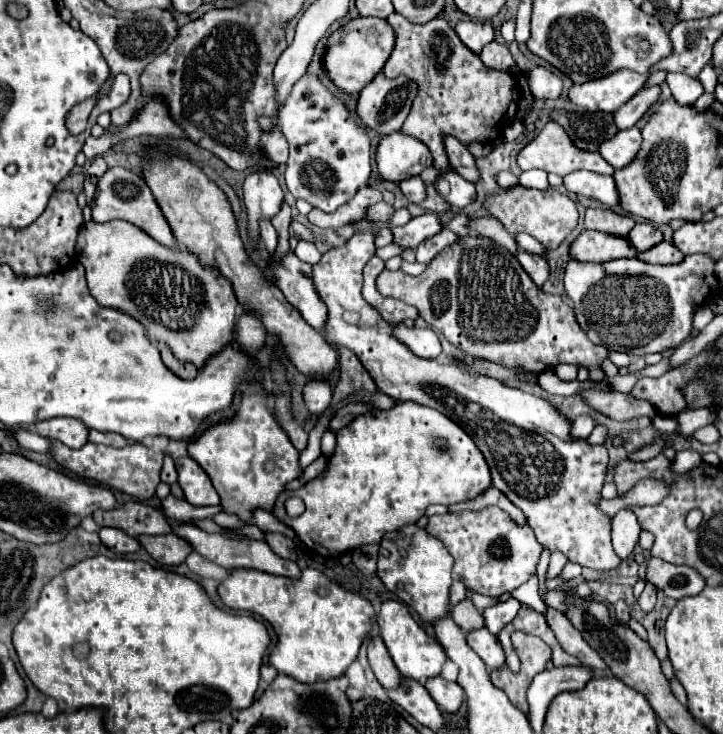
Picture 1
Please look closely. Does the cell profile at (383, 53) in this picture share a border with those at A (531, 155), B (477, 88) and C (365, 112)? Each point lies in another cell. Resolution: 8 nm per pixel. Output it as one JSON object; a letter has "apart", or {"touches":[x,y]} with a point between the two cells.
{"A":"apart","B":{"touches":[394,43]},"C":{"touches":[368,83]}}

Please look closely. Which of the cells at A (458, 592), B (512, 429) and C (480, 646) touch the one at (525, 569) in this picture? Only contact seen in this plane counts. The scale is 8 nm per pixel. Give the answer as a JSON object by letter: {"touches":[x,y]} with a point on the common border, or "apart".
{"A":{"touches":[462,582]},"B":{"touches":[535,535]},"C":"apart"}

